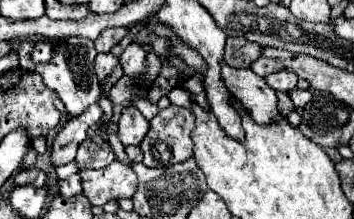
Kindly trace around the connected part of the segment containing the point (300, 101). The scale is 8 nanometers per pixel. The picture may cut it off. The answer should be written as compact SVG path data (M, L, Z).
M294 88L294 90L290 90L288 92L288 96L290 96L290 100L292 100L292 104L296 106L296 110L302 110L310 100L312 100L312 94L310 94L310 90L300 90L300 88Z

